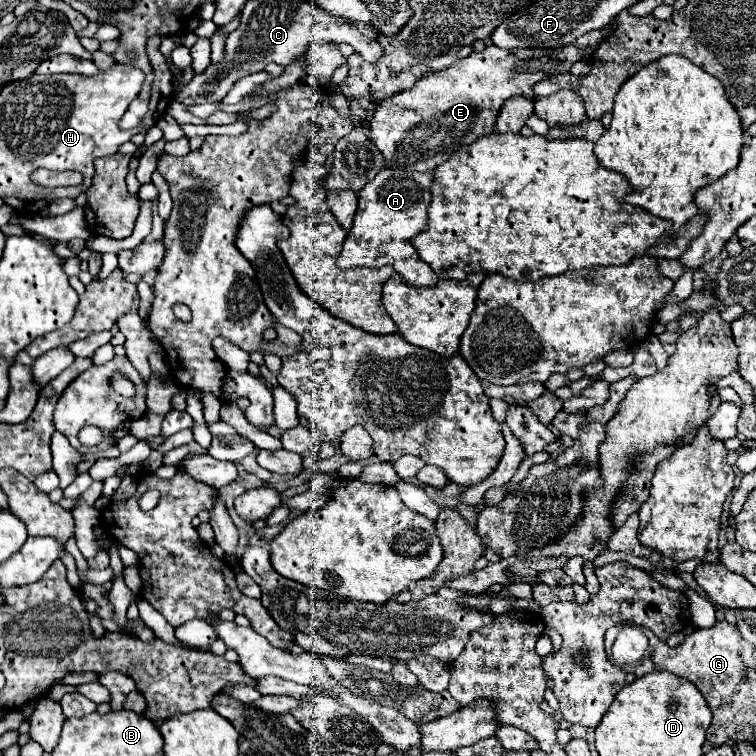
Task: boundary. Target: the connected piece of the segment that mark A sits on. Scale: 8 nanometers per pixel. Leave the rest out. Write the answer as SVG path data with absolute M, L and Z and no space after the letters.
M388 168L388 172L378 172L378 176L358 192L358 210L344 240L342 252L338 254L338 266L378 268L392 264L404 282L412 286L434 286L438 276L412 246L412 238L424 232L428 226L428 206L432 200L430 188L432 174L428 172L404 172L394 168Z

